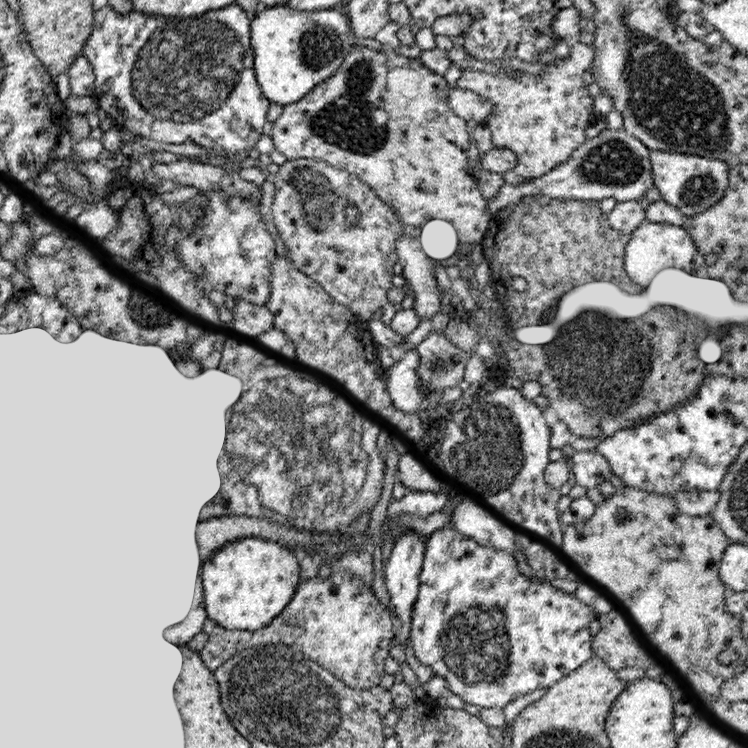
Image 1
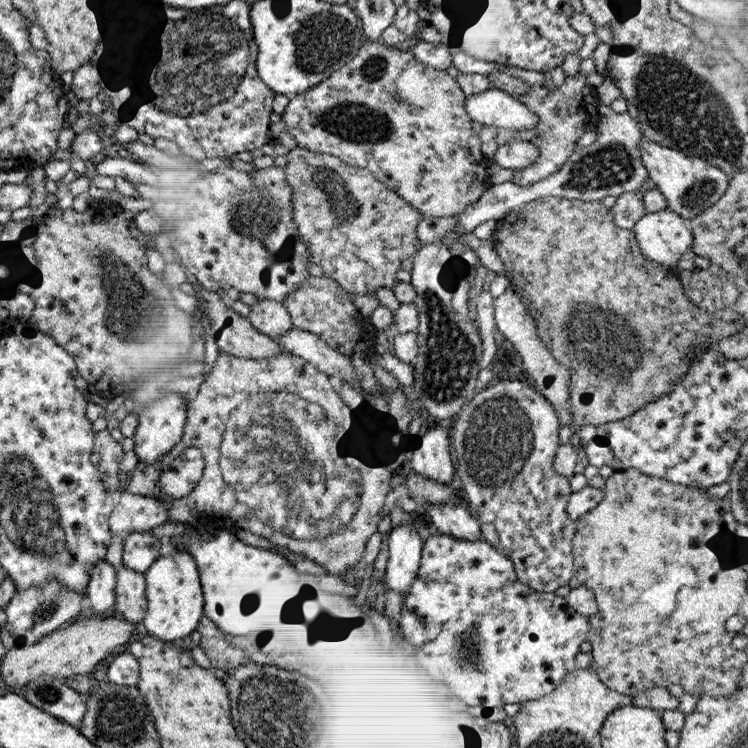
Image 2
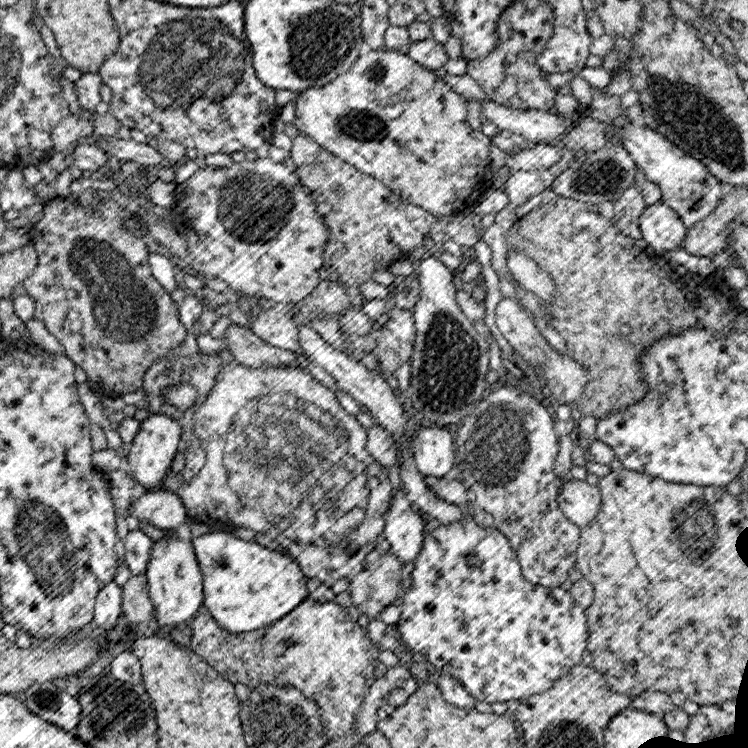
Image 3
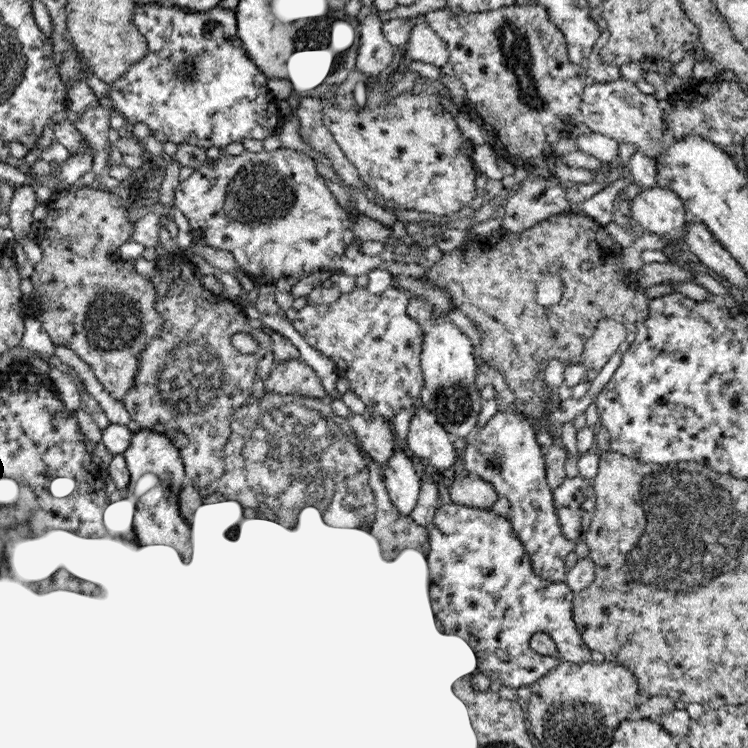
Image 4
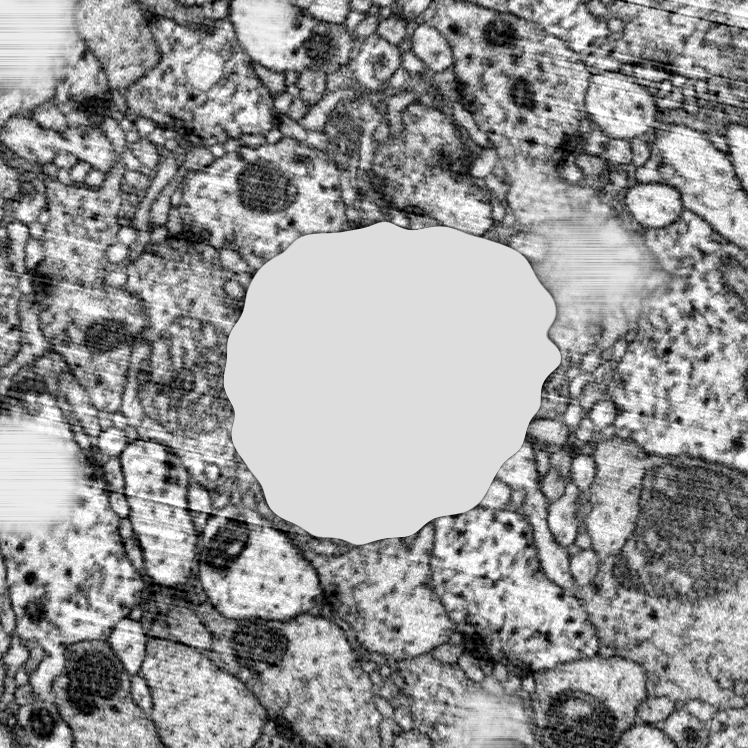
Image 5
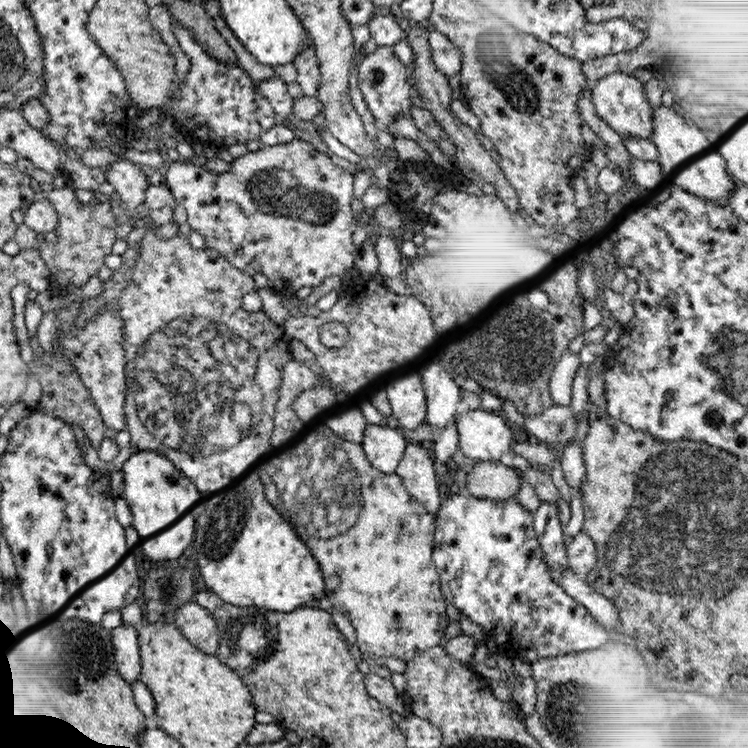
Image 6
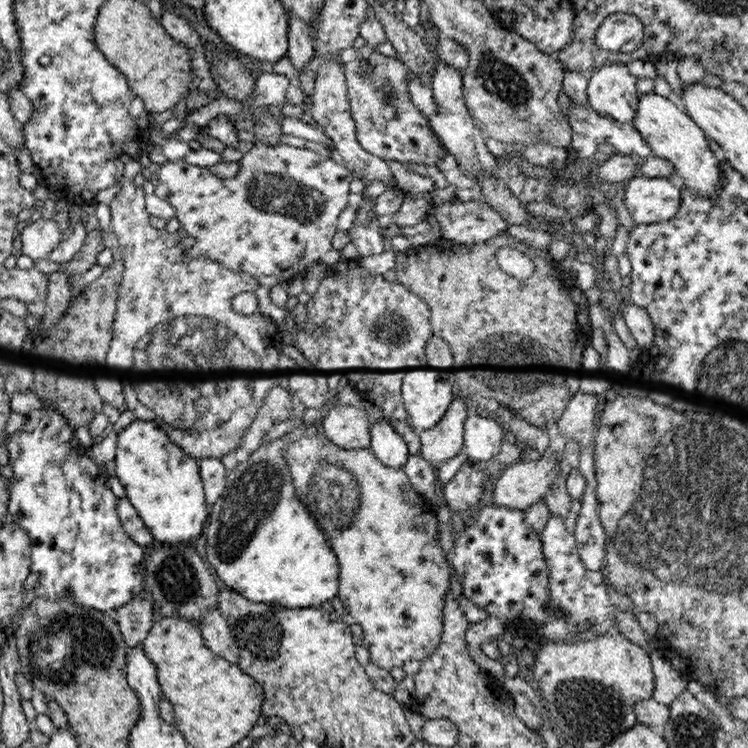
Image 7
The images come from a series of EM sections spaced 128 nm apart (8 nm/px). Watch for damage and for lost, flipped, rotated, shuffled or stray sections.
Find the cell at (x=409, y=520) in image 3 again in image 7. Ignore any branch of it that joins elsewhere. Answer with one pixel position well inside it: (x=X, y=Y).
(x=386, y=445)

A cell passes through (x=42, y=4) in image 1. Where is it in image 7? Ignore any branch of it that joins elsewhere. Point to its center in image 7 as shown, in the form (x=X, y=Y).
(x=157, y=69)

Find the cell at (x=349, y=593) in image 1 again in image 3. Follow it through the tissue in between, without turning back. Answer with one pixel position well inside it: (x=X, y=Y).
(x=329, y=658)

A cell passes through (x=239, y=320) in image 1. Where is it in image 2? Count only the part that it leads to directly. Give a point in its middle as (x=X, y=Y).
(x=271, y=318)

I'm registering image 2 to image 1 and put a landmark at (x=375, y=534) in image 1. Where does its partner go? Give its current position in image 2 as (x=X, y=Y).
(x=367, y=544)

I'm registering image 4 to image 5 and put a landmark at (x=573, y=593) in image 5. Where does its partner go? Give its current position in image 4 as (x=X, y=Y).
(x=573, y=593)

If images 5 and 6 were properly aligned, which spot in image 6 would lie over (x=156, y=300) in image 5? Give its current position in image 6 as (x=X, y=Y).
(x=163, y=310)

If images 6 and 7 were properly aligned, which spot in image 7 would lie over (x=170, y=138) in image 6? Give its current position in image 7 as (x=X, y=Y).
(x=165, y=141)

